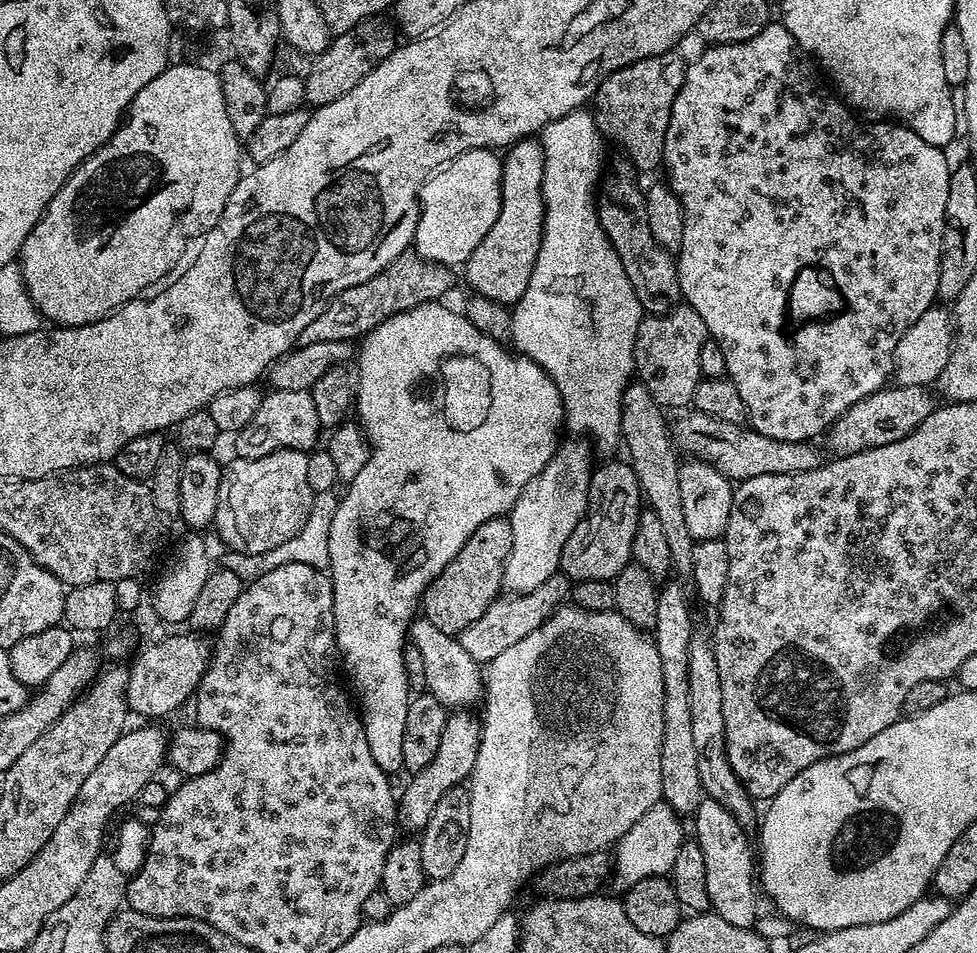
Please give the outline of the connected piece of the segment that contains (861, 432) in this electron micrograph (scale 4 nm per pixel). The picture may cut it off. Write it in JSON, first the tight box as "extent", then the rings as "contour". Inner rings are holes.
{"extent":[826,386,934,457],"contour":[[[885,386],[874,394],[862,398],[862,402],[854,402],[850,410],[843,412],[830,425],[826,433],[826,448],[837,457],[858,454],[862,450],[874,450],[874,446],[890,446],[890,442],[898,442],[898,438],[906,438],[926,418],[930,418],[934,407],[931,391],[922,386]]]}

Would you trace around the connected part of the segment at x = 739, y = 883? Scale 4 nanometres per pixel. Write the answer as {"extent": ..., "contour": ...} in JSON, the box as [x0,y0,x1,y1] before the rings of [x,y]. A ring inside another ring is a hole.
{"extent":[694,798,758,927],"contour":[[[704,798],[695,810],[696,832],[694,838],[702,846],[702,858],[706,861],[706,890],[710,893],[711,911],[726,918],[730,926],[753,927],[756,920],[756,892],[758,896],[758,864],[754,859],[754,844],[748,841],[749,833],[740,825],[738,818],[718,802]]]}

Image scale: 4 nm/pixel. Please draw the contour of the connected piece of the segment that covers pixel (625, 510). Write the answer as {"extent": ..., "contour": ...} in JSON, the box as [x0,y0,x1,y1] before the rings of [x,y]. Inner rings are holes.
{"extent":[560,459,642,581],"contour":[[[616,459],[601,463],[604,465],[601,468],[599,465],[593,471],[584,516],[578,522],[574,534],[566,538],[566,546],[562,546],[560,572],[569,581],[615,581],[616,575],[632,560],[634,534],[638,530],[642,511],[642,493],[631,463]]]}

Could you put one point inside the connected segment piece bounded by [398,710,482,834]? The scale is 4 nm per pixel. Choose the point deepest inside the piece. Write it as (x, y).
(453, 763)

